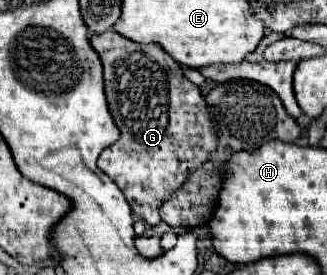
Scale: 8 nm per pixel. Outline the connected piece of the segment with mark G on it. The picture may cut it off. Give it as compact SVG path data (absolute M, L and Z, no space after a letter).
M105 31L91 37L93 49L99 53L103 61L105 71L105 91L107 101L111 107L111 115L121 129L121 137L115 145L107 147L99 155L99 169L107 173L119 189L125 193L133 213L143 219L149 225L159 223L159 209L161 205L189 179L191 171L199 169L203 163L209 161L209 157L217 151L219 137L213 129L213 121L209 115L209 107L205 103L205 97L201 95L199 87L193 85L185 75L179 63L171 59L163 51L163 47L155 43L135 43L117 31Z

